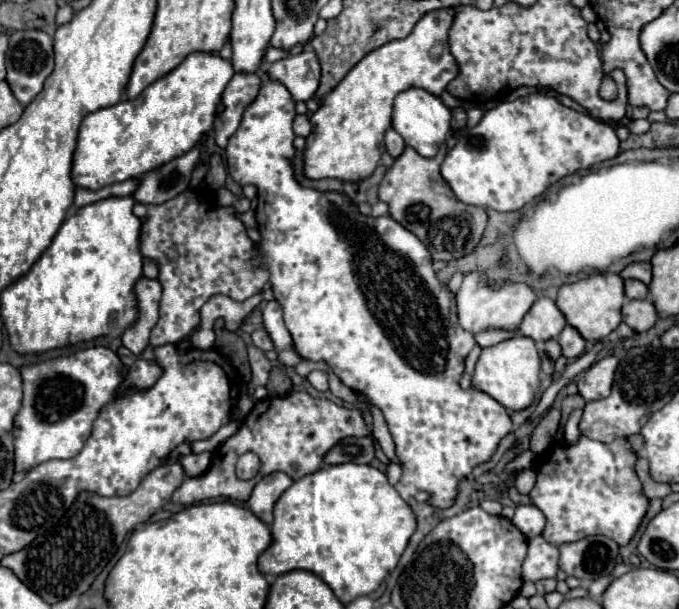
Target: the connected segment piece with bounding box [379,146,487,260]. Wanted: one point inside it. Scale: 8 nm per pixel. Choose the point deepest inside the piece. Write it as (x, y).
(450, 229)

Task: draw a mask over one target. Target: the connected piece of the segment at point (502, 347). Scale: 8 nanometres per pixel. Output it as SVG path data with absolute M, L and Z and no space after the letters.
M515 336L481 352L473 374L473 388L489 394L507 410L525 410L539 390L539 370L541 362L535 342L525 336Z

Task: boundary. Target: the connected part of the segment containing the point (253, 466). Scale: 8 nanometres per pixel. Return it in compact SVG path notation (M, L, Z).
M243 454L239 460L237 460L237 476L243 478L243 480L249 480L253 478L255 474L259 472L259 458L255 454Z

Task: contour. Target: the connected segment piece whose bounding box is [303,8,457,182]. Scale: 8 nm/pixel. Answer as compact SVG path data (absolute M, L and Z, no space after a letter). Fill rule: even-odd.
M451 8L425 14L407 38L387 42L369 52L323 98L319 110L311 116L313 130L305 138L305 178L361 182L373 174L385 150L383 134L391 126L391 108L395 96L407 88L427 88L427 92L433 96L441 96L445 86L457 76L457 62L447 46L447 32L453 16L455 12Z

